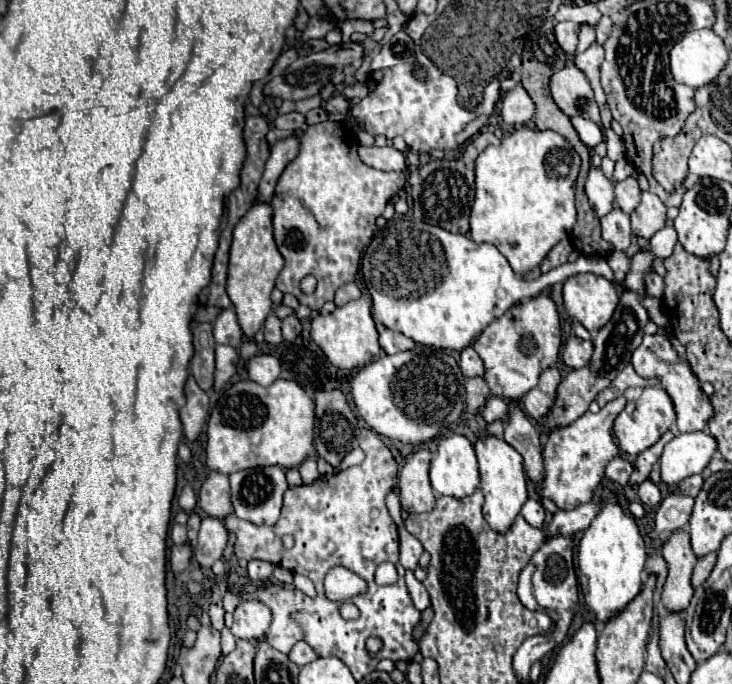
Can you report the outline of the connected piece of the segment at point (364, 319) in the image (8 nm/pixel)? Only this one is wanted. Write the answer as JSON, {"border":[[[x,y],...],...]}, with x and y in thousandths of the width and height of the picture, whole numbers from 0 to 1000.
{"border":[[[489,436],[470,447],[462,447],[448,462],[432,459],[426,465],[426,497],[437,506],[437,512],[445,518],[451,532],[456,532],[459,538],[481,541],[489,535],[500,535],[519,518],[516,485],[514,485],[514,474],[508,468],[505,450],[508,450],[505,439]]]}

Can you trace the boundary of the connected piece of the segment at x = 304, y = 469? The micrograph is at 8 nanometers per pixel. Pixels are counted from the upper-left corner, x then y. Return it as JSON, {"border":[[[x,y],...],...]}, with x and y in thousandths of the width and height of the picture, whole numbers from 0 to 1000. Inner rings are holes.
{"border":[[[429,670],[415,673],[407,687],[410,687],[410,696],[413,696],[413,708],[426,708],[426,705],[432,705],[437,699],[437,693],[432,687],[432,673]]]}

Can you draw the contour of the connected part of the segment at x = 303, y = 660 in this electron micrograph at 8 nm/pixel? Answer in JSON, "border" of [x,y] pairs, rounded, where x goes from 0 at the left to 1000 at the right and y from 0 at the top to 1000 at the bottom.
{"border":[[[407,939],[399,950],[396,950],[396,965],[404,971],[404,974],[418,974],[418,971],[423,971],[423,968],[429,968],[434,959],[432,959],[432,953],[418,942],[418,939]]]}

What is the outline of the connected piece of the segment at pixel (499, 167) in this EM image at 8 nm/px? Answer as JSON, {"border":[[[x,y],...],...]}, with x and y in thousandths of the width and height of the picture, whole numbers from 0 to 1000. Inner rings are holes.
{"border":[[[724,184],[705,187],[689,199],[680,213],[667,213],[650,231],[650,289],[642,313],[642,348],[648,354],[675,357],[697,383],[705,401],[716,401],[738,389],[754,360],[776,348],[776,336],[787,327],[784,275],[792,249],[792,228],[770,199],[754,190],[732,190]]]}

